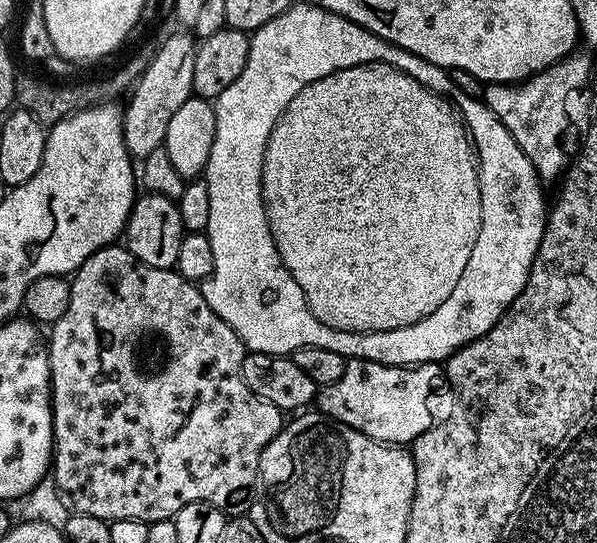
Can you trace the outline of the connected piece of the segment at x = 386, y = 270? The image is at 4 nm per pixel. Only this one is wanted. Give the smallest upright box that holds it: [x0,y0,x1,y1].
[262,63,482,331]

